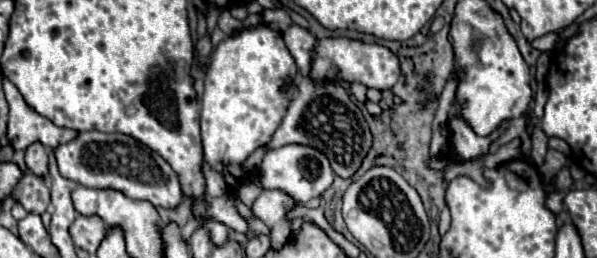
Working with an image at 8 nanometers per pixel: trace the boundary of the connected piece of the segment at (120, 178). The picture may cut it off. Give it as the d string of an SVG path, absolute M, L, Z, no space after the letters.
M100 130L78 132L78 136L54 150L58 170L64 178L88 188L118 190L132 200L146 200L150 204L176 208L182 202L182 190L174 170L154 150L126 134L106 134Z

